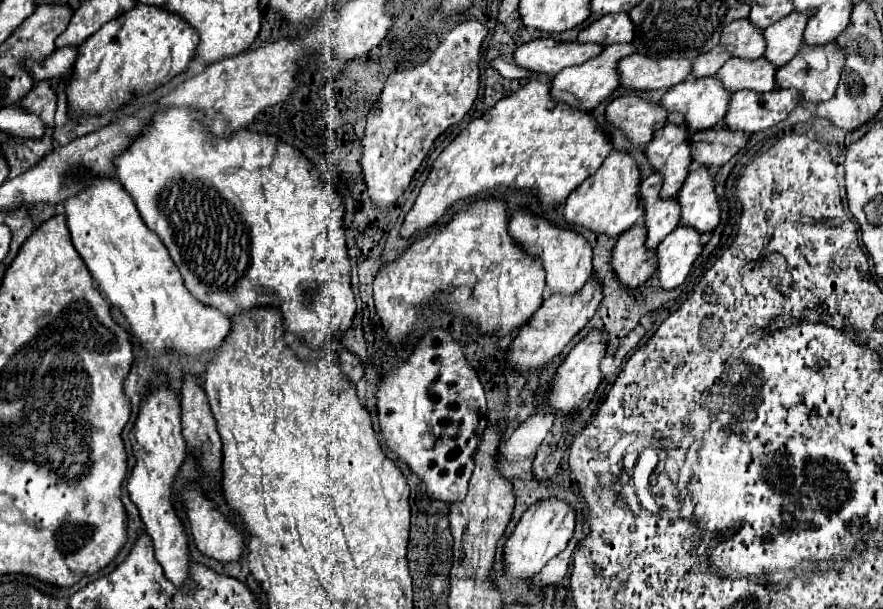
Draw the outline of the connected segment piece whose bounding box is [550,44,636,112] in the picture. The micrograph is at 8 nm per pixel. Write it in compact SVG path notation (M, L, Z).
M620 44L620 46L608 46L604 48L604 52L580 66L572 66L572 68L564 68L562 72L558 72L552 78L550 84L550 98L554 98L556 102L580 108L580 110L594 110L602 100L606 100L616 88L618 88L618 74L616 74L616 62L628 54L636 52L636 48L632 44Z

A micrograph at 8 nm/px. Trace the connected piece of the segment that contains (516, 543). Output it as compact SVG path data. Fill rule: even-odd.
M548 500L548 502L536 502L524 518L520 518L516 530L504 544L504 574L514 580L530 582L540 574L540 570L546 566L546 562L554 556L558 556L574 532L574 510L562 502L562 500Z

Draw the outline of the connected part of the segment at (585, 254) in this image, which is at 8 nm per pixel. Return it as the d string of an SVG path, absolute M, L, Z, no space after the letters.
M518 212L512 216L508 224L508 234L524 254L542 262L542 268L546 272L546 288L550 294L576 296L588 282L592 274L592 248L588 240L580 234L552 226L546 218L532 216L526 212Z

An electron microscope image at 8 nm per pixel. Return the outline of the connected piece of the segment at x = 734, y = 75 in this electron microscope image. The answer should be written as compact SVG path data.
M730 58L718 72L716 80L734 94L738 90L752 90L752 92L768 92L774 88L774 74L776 66L772 66L766 58L758 58L756 62L742 62L740 58Z

